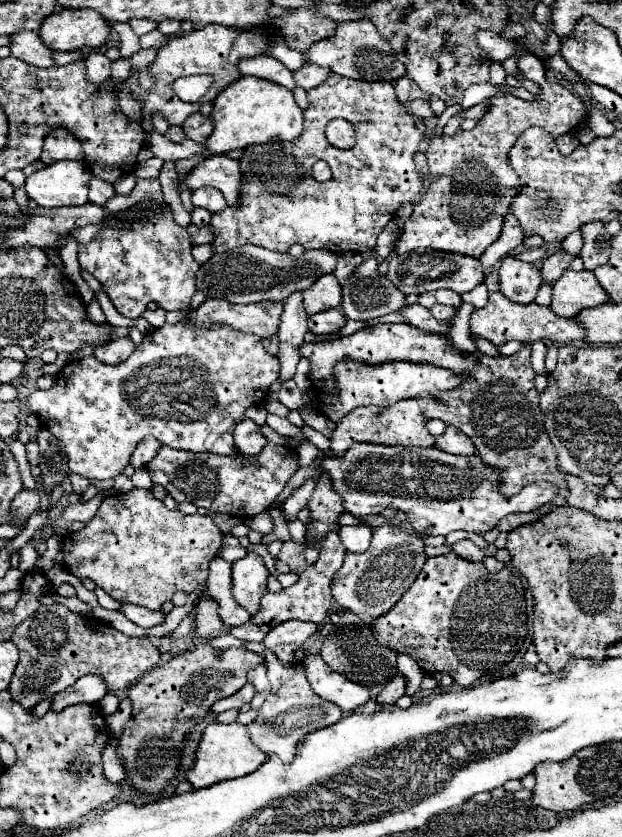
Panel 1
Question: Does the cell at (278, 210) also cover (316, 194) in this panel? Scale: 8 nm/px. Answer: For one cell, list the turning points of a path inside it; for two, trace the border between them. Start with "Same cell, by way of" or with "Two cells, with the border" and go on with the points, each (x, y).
Same cell, by way of (292, 213), (299, 191)

